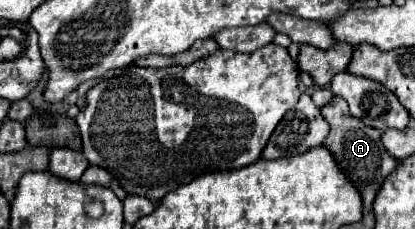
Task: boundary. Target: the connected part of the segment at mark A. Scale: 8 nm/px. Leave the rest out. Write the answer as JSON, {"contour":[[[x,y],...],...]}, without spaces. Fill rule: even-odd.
{"contour":[[[333,97],[323,109],[321,109],[325,121],[331,125],[331,133],[327,135],[325,139],[325,149],[331,151],[335,163],[339,165],[339,169],[345,173],[347,179],[351,179],[353,175],[353,187],[359,191],[361,199],[363,199],[363,209],[365,211],[371,211],[373,207],[373,201],[383,185],[383,181],[387,179],[389,173],[393,173],[399,165],[399,161],[395,157],[391,157],[383,143],[381,143],[381,133],[369,125],[365,125],[361,119],[353,117],[349,113],[349,107],[343,99],[339,97]]]}

